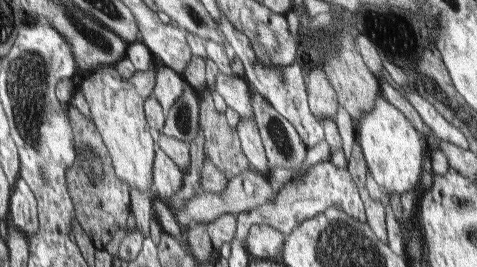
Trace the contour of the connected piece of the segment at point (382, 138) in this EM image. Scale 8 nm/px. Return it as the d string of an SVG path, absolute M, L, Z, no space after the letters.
M382 97L373 103L375 105L369 113L361 113L357 118L354 128L355 139L363 152L366 166L376 182L386 188L388 199L393 192L401 195L406 191L416 191L422 176L423 158L428 156L425 138L392 103Z

